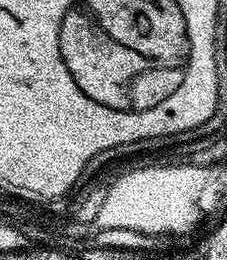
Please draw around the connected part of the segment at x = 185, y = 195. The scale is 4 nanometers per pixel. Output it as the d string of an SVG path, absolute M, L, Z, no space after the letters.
M148 163L145 169L132 169L124 173L112 186L104 189L105 198L99 208L95 228L129 229L132 233L188 233L197 228L201 220L196 218L196 197L200 197L200 189L204 189L204 181L208 181L208 173L204 173L204 163Z

